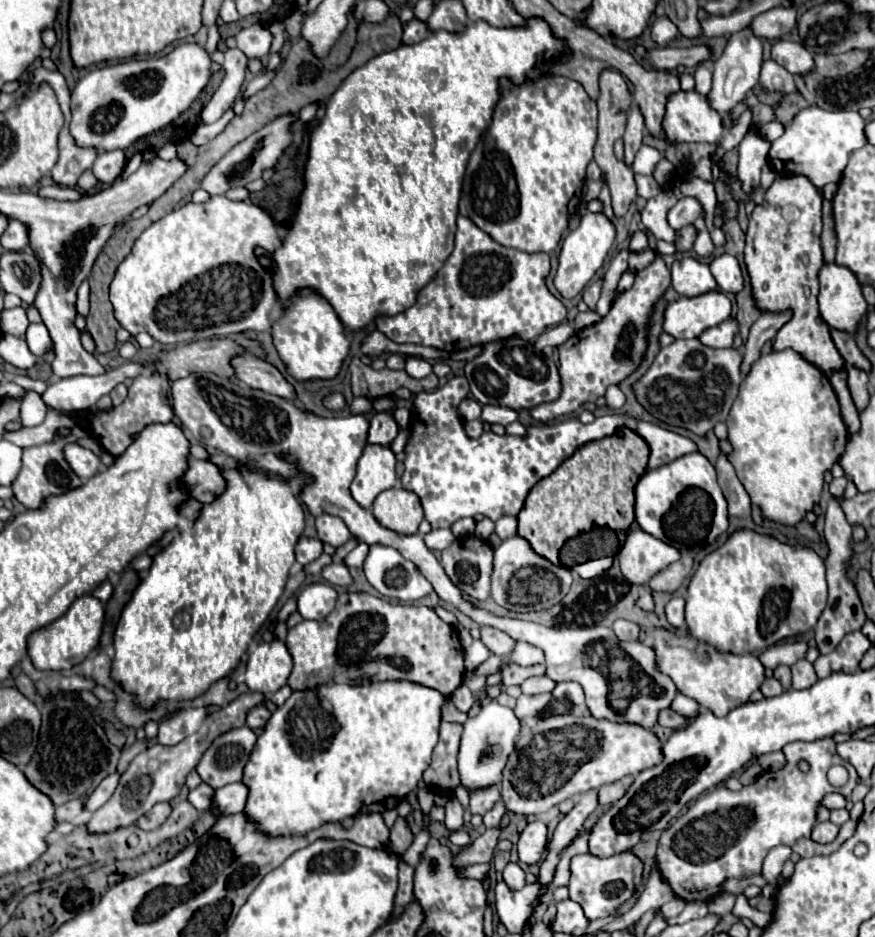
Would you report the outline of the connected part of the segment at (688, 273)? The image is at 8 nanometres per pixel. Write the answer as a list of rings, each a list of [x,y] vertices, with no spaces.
[[[682,258],[672,264],[672,286],[682,296],[700,296],[704,292],[716,290],[716,280],[710,268],[696,258]]]

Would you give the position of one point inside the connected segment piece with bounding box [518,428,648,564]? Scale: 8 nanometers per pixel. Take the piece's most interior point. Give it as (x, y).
(595, 487)

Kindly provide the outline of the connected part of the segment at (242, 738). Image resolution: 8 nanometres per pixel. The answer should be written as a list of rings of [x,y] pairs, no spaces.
[[[232,728],[212,740],[202,760],[196,766],[202,782],[212,788],[222,788],[242,780],[242,768],[256,744],[256,734],[248,728]]]

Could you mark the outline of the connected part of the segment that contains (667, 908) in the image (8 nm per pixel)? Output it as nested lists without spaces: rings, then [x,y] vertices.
[[[674,898],[674,900],[670,900],[670,902],[666,902],[662,908],[660,908],[660,912],[666,916],[666,918],[674,918],[674,916],[678,916],[682,910],[684,910],[684,900],[680,900],[680,898]]]

